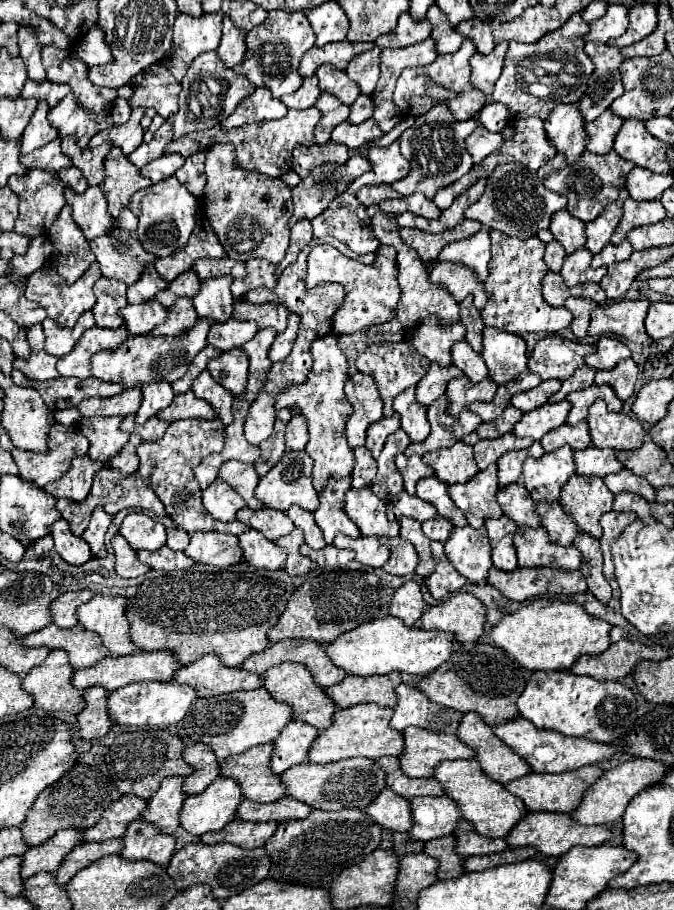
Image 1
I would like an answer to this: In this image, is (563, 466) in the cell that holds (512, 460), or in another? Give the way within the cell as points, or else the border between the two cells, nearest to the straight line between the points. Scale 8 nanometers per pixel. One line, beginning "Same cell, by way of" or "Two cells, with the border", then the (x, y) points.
Two cells, with the border (521, 481), (522, 468), (525, 464), (525, 461), (531, 457), (542, 457), (545, 453)

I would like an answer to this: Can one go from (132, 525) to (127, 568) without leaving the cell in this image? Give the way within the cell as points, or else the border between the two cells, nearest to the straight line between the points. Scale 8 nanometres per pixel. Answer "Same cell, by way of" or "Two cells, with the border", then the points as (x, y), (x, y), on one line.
Two cells, with the border (119, 534), (125, 537), (127, 543), (129, 543), (129, 545), (137, 552)

